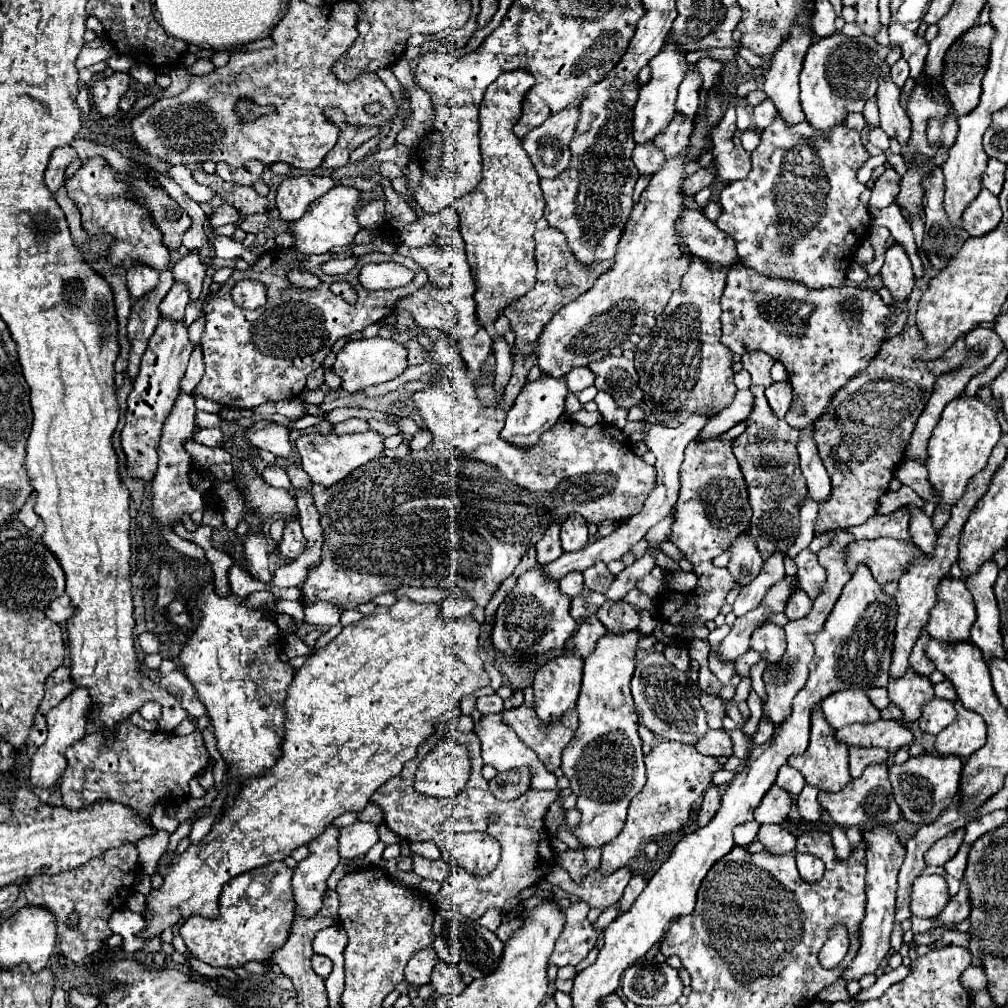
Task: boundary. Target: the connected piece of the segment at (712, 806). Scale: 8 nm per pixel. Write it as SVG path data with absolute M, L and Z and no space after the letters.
M710 785L710 789L706 791L706 795L704 795L704 801L702 801L700 809L698 809L696 825L698 825L698 827L704 827L704 825L708 825L708 821L714 817L714 813L718 811L718 807L720 807L720 787L716 787L716 785Z

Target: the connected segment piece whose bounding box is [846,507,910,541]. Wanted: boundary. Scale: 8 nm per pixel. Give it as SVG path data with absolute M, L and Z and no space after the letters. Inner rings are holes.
M904 507L892 515L872 515L858 527L848 527L846 531L854 535L854 539L876 539L876 537L894 537L902 541L910 541L908 533L910 511Z

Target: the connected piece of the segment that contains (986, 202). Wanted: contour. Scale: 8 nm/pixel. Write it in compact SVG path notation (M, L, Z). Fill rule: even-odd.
M982 189L964 211L960 225L970 237L982 237L994 231L1000 219L1002 219L1002 211L998 197L992 195L988 189Z

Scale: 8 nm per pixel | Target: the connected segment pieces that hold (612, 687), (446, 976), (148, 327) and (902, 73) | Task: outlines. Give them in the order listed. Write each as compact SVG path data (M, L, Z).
M640 633L604 635L596 651L584 661L582 689L576 701L578 729L562 753L560 769L570 779L570 789L578 797L578 827L570 833L582 847L602 847L624 827L626 809L632 797L644 787L646 771L642 741L638 737L638 715L630 695L630 679L636 667Z
M438 961L434 965L434 973L432 973L432 985L436 989L436 993L440 995L448 995L448 993L460 993L464 991L464 981L462 981L462 975L450 967L448 963L444 961Z
M162 271L160 273L160 283L156 291L150 291L144 295L144 299L138 299L132 305L130 319L128 319L128 339L130 339L130 357L128 357L128 377L134 379L140 371L140 361L146 351L148 339L152 337L156 325L158 325L158 305L164 299L166 291L174 285L172 273Z
M898 59L898 61L892 65L890 75L892 75L892 81L894 81L898 87L904 87L904 83L906 83L906 79L908 79L908 75L910 75L910 67L908 67L906 59Z

